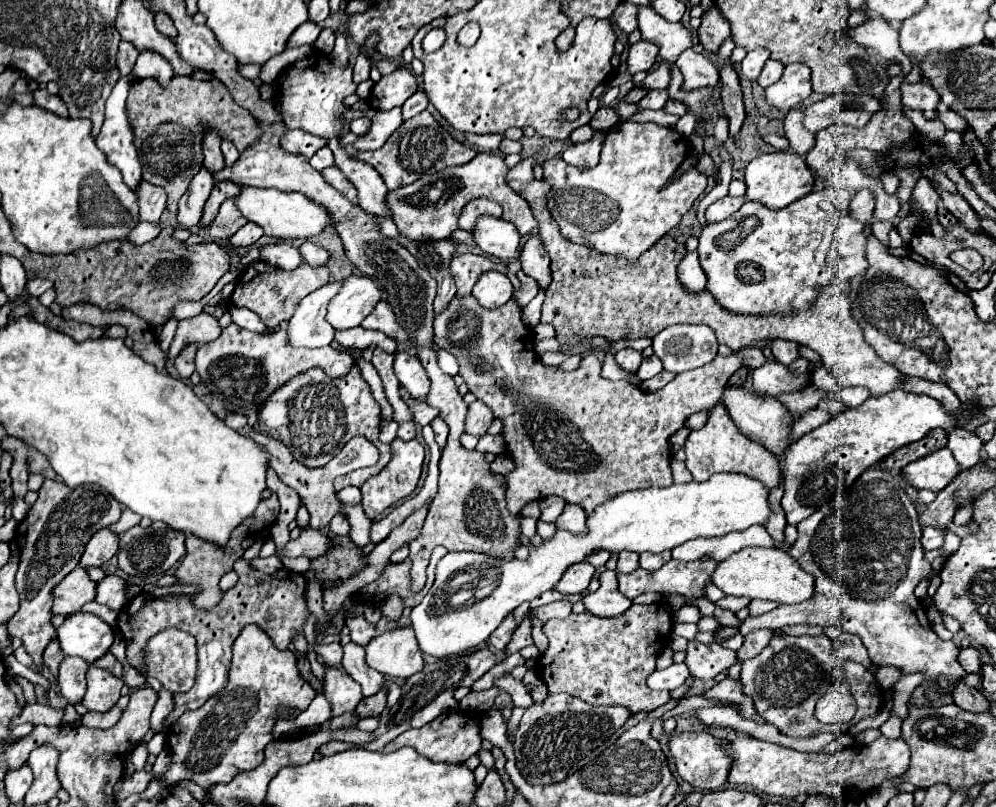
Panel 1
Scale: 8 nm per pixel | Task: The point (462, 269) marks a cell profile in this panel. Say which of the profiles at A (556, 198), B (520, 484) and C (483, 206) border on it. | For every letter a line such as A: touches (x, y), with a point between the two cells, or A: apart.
A: apart
B: touches (462, 297)
C: apart

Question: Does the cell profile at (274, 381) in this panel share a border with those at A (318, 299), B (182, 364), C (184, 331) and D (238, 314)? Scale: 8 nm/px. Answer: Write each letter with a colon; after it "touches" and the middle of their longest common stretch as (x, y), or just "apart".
A: touches (303, 346)
B: touches (194, 357)
C: touches (213, 340)
D: touches (248, 329)

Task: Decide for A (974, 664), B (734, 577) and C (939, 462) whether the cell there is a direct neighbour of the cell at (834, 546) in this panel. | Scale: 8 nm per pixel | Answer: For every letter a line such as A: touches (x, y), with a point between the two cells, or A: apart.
A: touches (959, 662)
B: touches (805, 571)
C: touches (902, 481)

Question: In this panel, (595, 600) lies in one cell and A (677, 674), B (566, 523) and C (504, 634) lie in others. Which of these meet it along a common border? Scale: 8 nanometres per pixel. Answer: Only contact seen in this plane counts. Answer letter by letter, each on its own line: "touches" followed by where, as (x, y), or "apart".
A: apart
B: apart
C: apart

